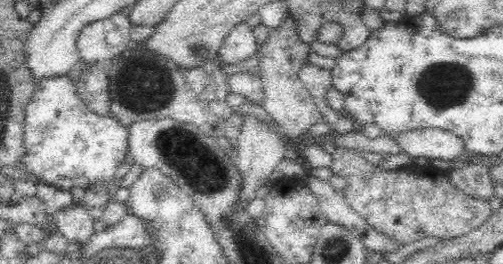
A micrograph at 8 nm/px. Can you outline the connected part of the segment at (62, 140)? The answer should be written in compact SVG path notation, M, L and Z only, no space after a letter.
M59 76L51 77L48 80L40 81L36 84L35 89L32 93L31 101L27 104L25 109L25 123L23 123L24 132L22 133L22 154L17 160L17 169L25 169L29 173L29 179L34 181L35 184L45 183L45 185L51 185L51 187L56 187L63 191L71 191L71 189L89 189L95 188L97 185L103 185L109 183L113 177L115 177L115 172L120 165L129 160L128 157L128 128L121 124L116 118L113 118L110 114L99 114L92 110L83 100L81 100L80 93L77 92L76 85L73 83L71 76Z

